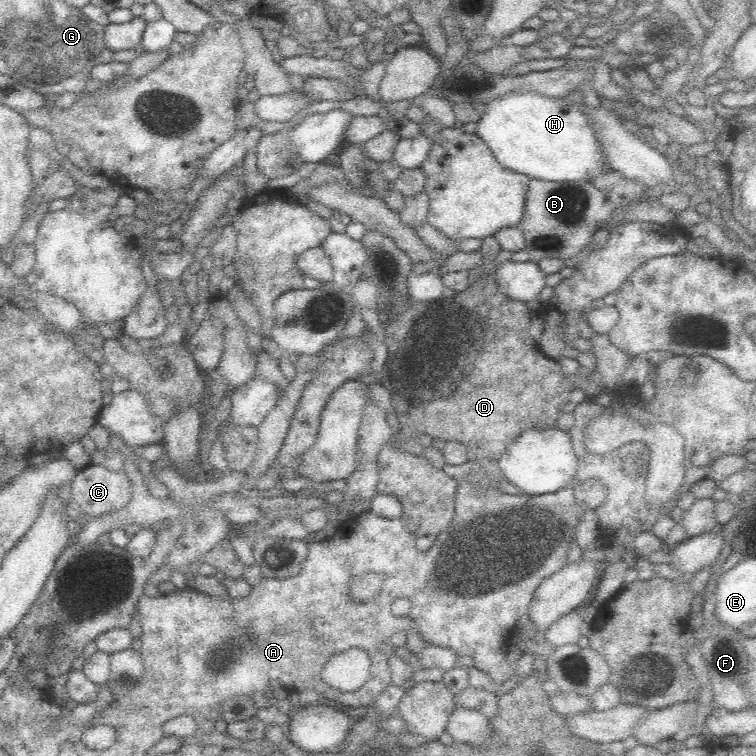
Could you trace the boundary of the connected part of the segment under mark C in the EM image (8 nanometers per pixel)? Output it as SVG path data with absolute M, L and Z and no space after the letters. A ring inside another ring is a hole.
M90 464L77 471L67 491L90 518L121 510L132 498L132 485L124 469L111 471L104 464Z

